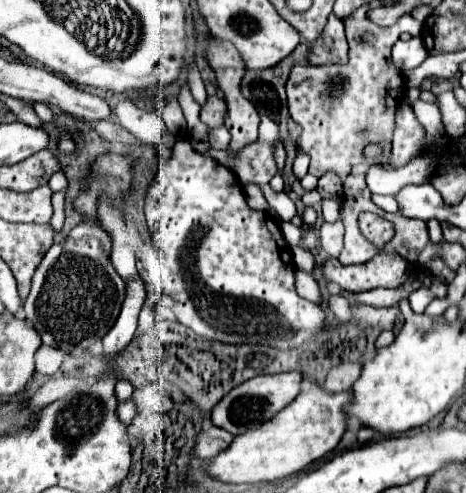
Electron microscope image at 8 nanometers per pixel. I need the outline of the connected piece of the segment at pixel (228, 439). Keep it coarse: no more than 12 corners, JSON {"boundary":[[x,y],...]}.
{"boundary":[[211,426],[197,436],[195,456],[215,458],[233,434]]}

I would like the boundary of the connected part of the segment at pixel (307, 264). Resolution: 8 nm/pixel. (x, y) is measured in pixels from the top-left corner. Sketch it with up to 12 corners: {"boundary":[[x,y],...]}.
{"boundary":[[293,248],[297,268],[313,272],[315,258],[309,250]]}

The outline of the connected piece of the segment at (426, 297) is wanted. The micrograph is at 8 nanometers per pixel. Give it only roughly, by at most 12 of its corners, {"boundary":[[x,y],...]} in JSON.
{"boundary":[[419,288],[409,296],[415,314],[423,314],[431,300],[431,288]]}

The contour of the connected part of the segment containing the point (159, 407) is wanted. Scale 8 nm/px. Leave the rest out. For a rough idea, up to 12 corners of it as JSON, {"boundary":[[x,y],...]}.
{"boundary":[[159,384],[135,390],[139,414],[165,414],[173,406]]}

